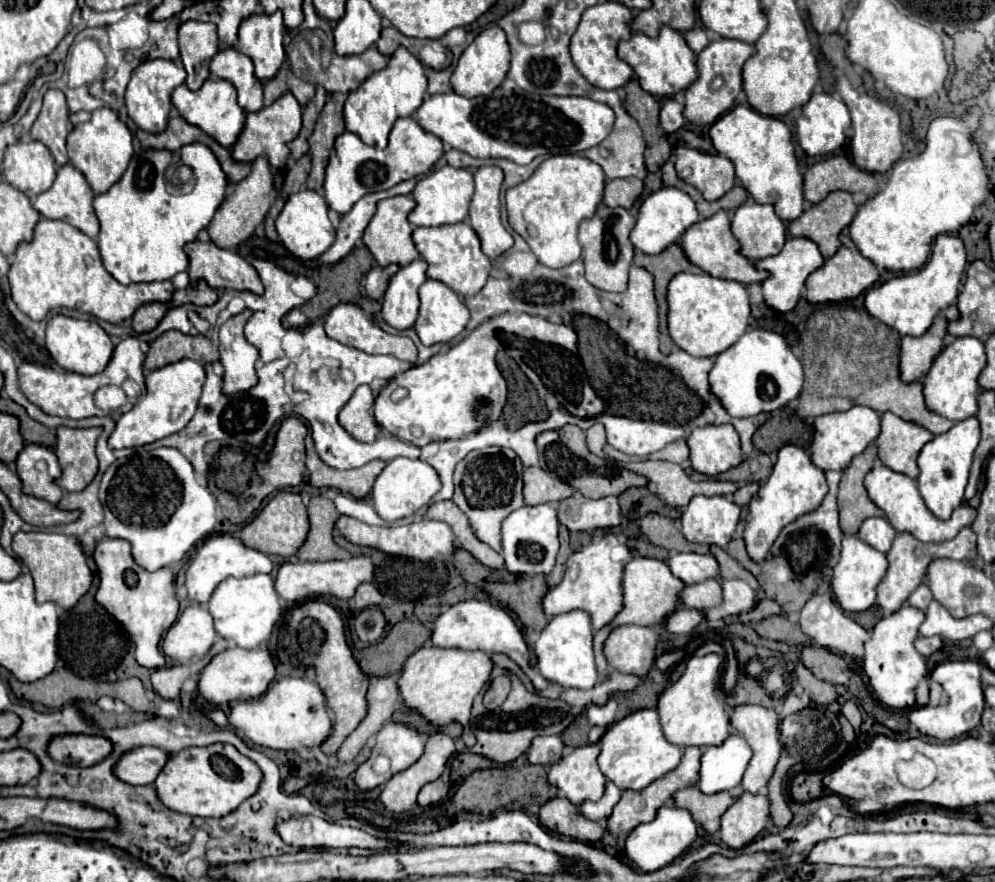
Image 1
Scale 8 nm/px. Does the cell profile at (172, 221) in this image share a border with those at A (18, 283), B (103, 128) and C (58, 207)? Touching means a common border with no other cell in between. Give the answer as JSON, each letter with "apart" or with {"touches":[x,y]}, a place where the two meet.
{"A":{"touches":[115,278]},"B":{"touches":[123,172]},"C":{"touches":[98,222]}}

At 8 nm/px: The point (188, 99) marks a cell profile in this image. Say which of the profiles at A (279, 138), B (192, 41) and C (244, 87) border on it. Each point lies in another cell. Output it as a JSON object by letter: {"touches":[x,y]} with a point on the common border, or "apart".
{"A":{"touches":[240,133]},"B":{"touches":[196,89]},"C":{"touches":[235,91]}}

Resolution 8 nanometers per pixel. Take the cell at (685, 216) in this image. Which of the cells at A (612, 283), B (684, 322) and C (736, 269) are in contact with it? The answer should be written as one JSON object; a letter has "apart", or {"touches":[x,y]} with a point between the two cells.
{"A":{"touches":[630,233]},"B":"apart","C":{"touches":[687,229]}}

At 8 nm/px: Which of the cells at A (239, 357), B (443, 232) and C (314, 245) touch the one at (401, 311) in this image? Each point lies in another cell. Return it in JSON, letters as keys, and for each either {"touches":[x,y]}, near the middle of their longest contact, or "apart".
{"A":"apart","B":{"touches":[427,265]},"C":"apart"}

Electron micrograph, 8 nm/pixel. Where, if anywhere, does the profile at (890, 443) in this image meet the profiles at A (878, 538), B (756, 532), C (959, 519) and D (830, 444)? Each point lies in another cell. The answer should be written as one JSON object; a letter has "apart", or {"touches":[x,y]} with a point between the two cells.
{"A":"apart","B":"apart","C":{"touches":[896,471]},"D":{"touches":[880,428]}}

